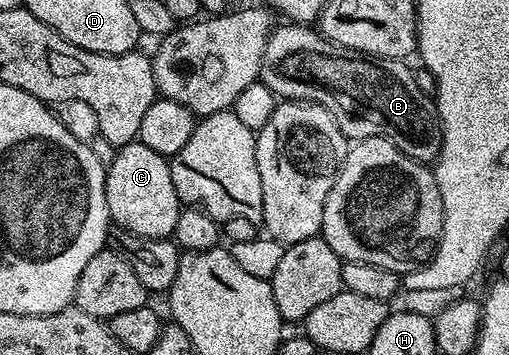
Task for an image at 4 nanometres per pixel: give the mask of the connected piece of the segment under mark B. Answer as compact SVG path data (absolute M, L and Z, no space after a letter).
M307 24L276 25L267 38L261 60L259 78L280 99L293 102L316 102L321 104L337 120L343 135L349 140L364 138L387 138L397 144L411 159L429 164L438 159L443 143L442 122L432 95L422 92L415 78L414 69L403 60L368 57L353 50L333 49L318 29Z

